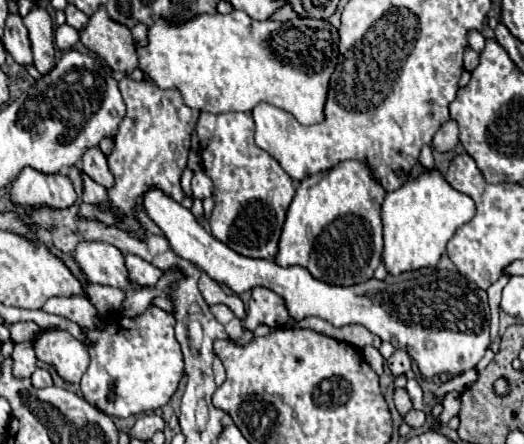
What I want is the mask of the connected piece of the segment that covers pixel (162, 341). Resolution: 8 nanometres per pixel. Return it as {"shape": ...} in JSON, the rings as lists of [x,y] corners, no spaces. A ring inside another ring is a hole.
{"shape":[[[148,307],[140,317],[128,319],[124,315],[114,315],[114,321],[108,321],[100,331],[86,331],[88,339],[94,341],[94,347],[88,347],[90,365],[80,381],[82,397],[112,417],[132,417],[146,411],[154,411],[170,401],[182,375],[184,359],[178,341],[174,339],[174,317],[158,307]]]}

